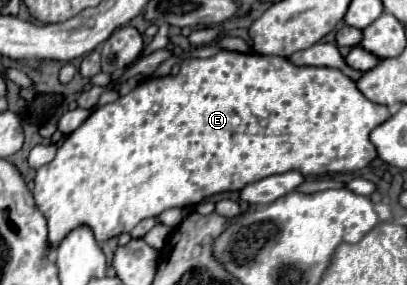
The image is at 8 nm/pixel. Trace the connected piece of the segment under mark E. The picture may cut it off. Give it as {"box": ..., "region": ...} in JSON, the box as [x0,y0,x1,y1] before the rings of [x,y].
{"box":[33,51,391,247],"region":[[[219,51],[217,55],[209,59],[185,59],[181,63],[181,71],[177,75],[165,75],[165,77],[149,77],[139,83],[131,93],[119,97],[117,101],[99,107],[95,113],[91,113],[85,123],[75,129],[63,145],[57,149],[57,155],[51,163],[43,165],[37,169],[35,177],[35,187],[33,187],[33,197],[39,207],[39,211],[45,215],[47,225],[49,225],[49,243],[51,247],[59,245],[59,241],[75,227],[79,225],[89,225],[95,233],[95,239],[99,243],[119,237],[121,233],[129,233],[141,219],[147,217],[157,217],[165,209],[173,207],[191,207],[201,201],[205,201],[211,195],[225,193],[225,191],[241,191],[245,185],[255,183],[259,179],[265,179],[269,175],[277,173],[287,173],[287,171],[301,171],[305,177],[309,175],[325,175],[325,173],[351,173],[367,167],[375,157],[375,145],[369,141],[369,133],[385,123],[391,117],[389,107],[379,105],[369,101],[355,85],[353,79],[343,75],[339,69],[331,67],[299,67],[293,65],[287,57],[277,57],[277,55],[259,55],[259,53],[237,53],[237,51]]]}

